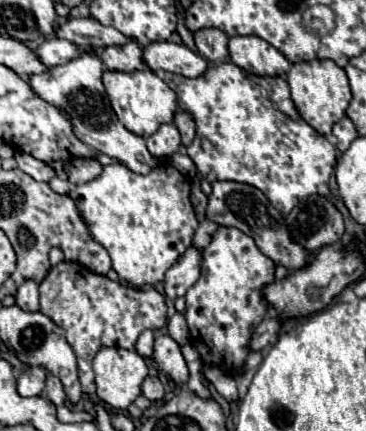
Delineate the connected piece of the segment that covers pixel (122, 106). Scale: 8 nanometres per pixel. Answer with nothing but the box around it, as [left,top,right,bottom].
[103,70,177,136]

